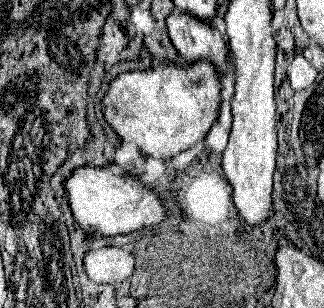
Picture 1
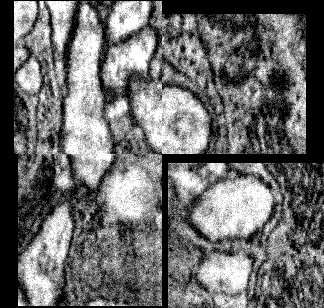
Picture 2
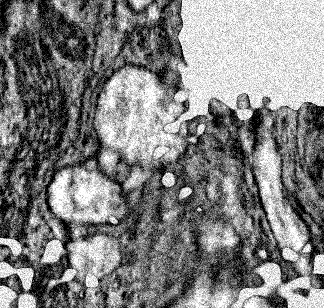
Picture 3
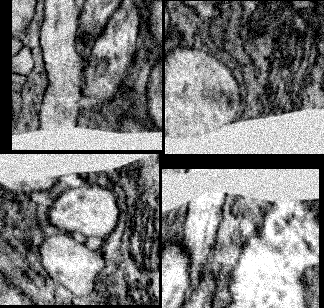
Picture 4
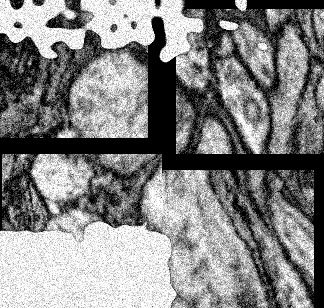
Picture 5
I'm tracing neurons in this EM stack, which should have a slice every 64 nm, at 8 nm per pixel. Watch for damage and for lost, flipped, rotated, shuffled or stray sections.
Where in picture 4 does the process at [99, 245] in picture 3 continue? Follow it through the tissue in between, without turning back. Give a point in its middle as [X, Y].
[70, 263]

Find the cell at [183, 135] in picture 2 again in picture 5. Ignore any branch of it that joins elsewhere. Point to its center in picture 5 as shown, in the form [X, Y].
[116, 104]

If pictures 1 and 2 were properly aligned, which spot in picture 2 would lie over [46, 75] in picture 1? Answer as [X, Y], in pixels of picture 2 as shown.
[258, 93]

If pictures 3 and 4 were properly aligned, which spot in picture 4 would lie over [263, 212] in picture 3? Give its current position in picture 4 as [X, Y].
[221, 236]

